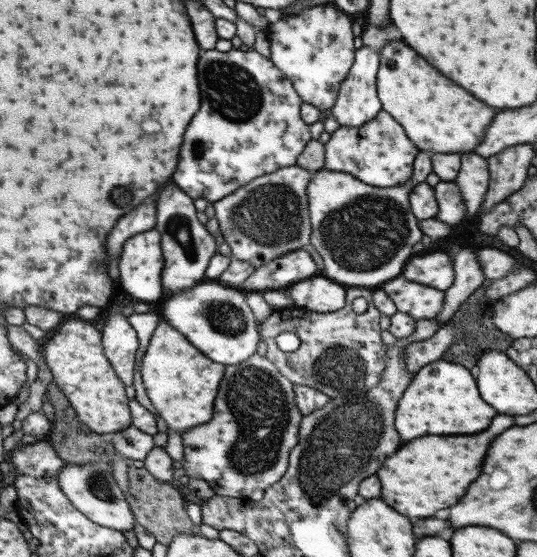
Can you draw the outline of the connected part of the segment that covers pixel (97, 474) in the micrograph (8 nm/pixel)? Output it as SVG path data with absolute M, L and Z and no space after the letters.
M101 460L91 462L90 464L67 463L65 467L59 470L58 484L60 490L75 509L78 509L97 525L116 529L123 533L123 531L134 529L136 519L124 497L124 493L119 488L115 478L113 478L112 463L113 461L111 461L111 464L108 464Z

